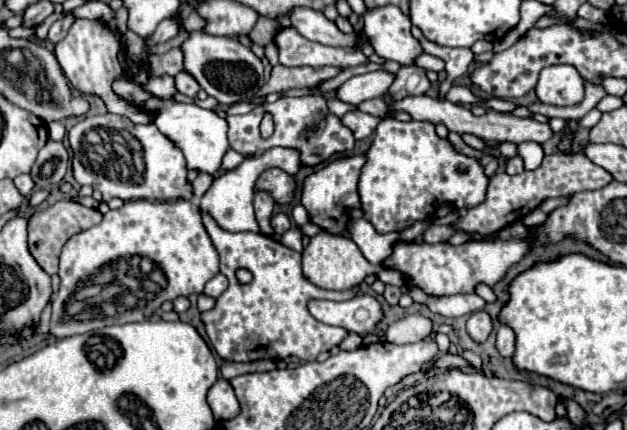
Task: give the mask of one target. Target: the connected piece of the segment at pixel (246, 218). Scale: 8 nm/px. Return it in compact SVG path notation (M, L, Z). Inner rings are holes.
M275 147L275 149L269 149L265 155L261 157L255 157L255 159L245 159L241 161L235 169L231 171L225 171L221 175L217 175L211 183L211 187L205 191L205 195L201 197L201 211L211 215L217 225L225 231L231 231L231 233L239 233L239 231L259 231L257 227L257 219L253 215L253 189L255 189L255 181L257 177L265 171L265 169L271 169L271 167L281 167L283 171L295 175L297 169L301 167L299 163L299 153L293 151L293 149L283 149L283 147Z

